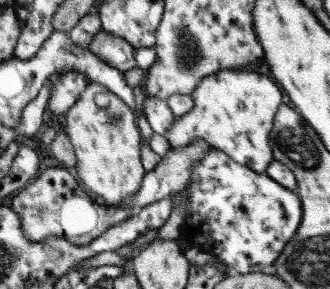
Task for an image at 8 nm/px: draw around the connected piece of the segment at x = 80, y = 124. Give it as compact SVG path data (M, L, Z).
M90 82L63 115L63 131L73 147L77 180L82 189L102 206L129 202L146 173L140 161L141 136L129 106L104 86Z

